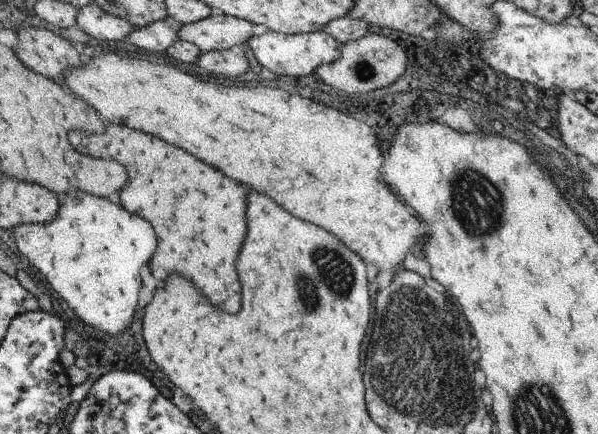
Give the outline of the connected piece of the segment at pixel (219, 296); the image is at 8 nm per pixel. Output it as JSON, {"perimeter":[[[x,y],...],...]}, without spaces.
{"perimeter":[[[110,123],[100,135],[82,131],[80,137],[76,135],[72,139],[80,152],[88,151],[88,155],[112,157],[124,163],[128,183],[120,191],[120,201],[128,211],[136,211],[136,215],[144,215],[152,223],[156,219],[160,247],[156,249],[156,259],[150,263],[154,277],[164,281],[170,273],[188,275],[188,279],[196,279],[204,287],[204,295],[216,307],[238,313],[240,283],[234,261],[246,237],[246,191],[242,185],[198,161],[194,155],[124,125]]]}

